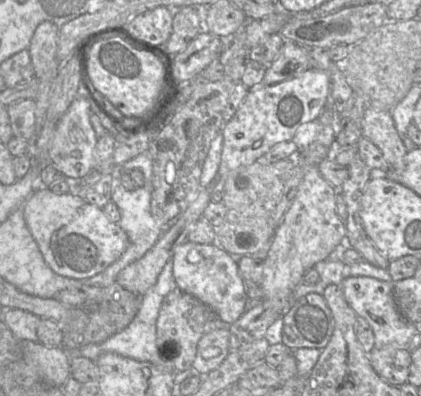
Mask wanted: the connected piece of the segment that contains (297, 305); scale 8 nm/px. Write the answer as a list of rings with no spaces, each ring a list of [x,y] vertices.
[[[319,293],[293,301],[292,307],[282,316],[282,343],[291,350],[316,348],[322,350],[329,343],[334,331],[334,319],[324,297]]]

